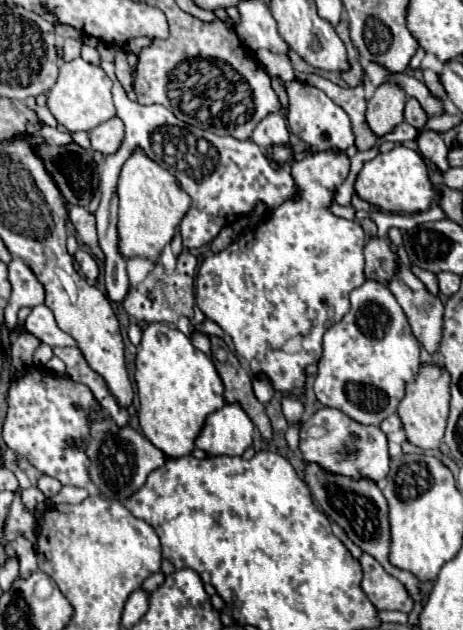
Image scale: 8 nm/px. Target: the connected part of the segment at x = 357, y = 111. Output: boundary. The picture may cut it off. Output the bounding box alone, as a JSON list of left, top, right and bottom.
[300,74,368,152]

